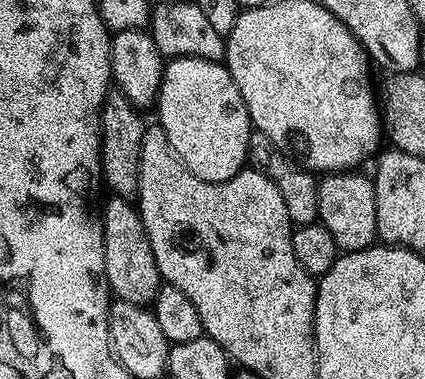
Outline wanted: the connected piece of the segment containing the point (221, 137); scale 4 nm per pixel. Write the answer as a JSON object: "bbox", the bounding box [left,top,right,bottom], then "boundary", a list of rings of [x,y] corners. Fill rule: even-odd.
{"bbox":[154,58,254,182],"boundary":[[[173,58],[164,67],[160,75],[158,89],[154,99],[154,111],[158,125],[166,132],[168,146],[179,158],[181,164],[194,176],[207,182],[225,182],[239,170],[245,169],[248,162],[248,141],[254,129],[248,118],[248,109],[230,76],[223,61],[211,62],[201,58]]]}

